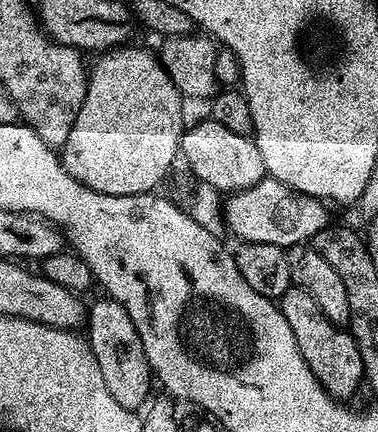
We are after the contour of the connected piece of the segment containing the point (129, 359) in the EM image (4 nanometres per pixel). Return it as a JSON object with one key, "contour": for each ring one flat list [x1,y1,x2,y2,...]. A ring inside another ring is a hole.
{"contour":[[109,297,100,298,93,306,88,307,86,315,86,337,95,354,103,375,107,390,119,406,124,409,140,411,148,401,148,394,153,387,153,375,147,362,143,342,139,339,135,324,127,310,117,300],[88,329,88,331,87,331]]}

